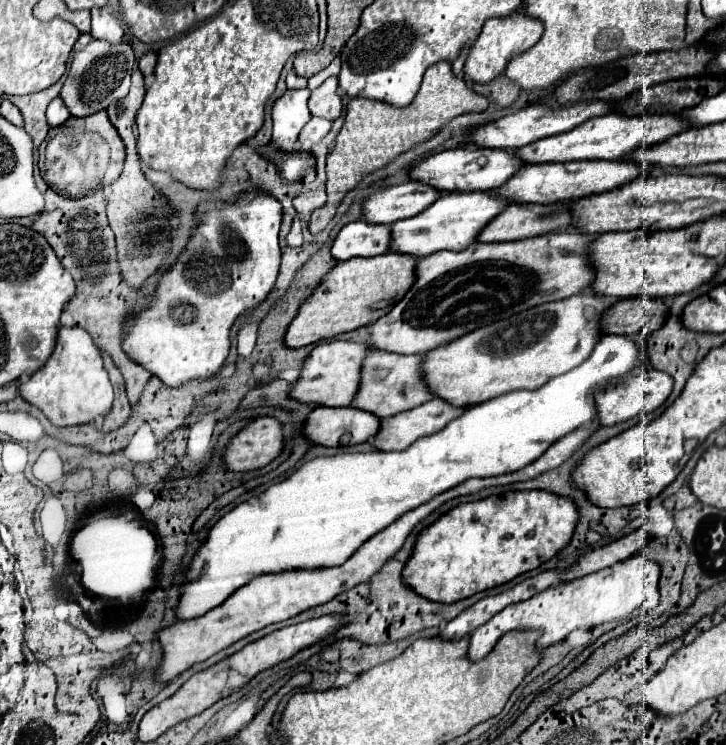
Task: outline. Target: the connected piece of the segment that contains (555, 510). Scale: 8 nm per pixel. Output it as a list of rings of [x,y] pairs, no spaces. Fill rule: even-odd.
[[[540,489],[508,491],[504,495],[490,495],[480,501],[462,503],[418,535],[414,553],[404,567],[404,583],[416,593],[424,593],[424,597],[440,603],[472,597],[474,593],[498,587],[526,571],[538,569],[542,563],[556,557],[572,541],[576,521],[580,521],[580,513],[570,497]]]

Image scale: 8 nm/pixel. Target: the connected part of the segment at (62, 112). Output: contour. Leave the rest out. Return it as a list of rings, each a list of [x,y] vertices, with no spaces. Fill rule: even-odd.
[[[56,97],[50,105],[48,105],[48,111],[46,111],[46,121],[48,121],[48,125],[54,129],[54,127],[60,127],[60,125],[64,125],[64,121],[70,117],[70,113],[68,113],[68,109],[64,107],[64,103],[62,103],[62,99],[60,97]]]

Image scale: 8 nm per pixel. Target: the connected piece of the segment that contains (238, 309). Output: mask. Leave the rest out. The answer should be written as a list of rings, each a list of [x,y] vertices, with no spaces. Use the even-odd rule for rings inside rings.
[[[248,193],[232,205],[204,203],[200,205],[200,215],[204,217],[200,227],[192,233],[190,243],[172,269],[160,279],[154,301],[146,311],[132,319],[122,341],[128,357],[138,361],[168,387],[180,387],[188,381],[208,381],[220,373],[230,353],[230,329],[234,321],[266,301],[270,291],[276,287],[282,259],[278,243],[282,205],[274,197],[268,197],[266,193]]]

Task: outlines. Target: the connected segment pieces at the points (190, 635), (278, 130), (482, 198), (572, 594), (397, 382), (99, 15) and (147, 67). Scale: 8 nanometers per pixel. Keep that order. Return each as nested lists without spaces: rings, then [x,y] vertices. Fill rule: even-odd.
[[[596,421],[594,425],[590,427],[582,427],[582,429],[576,429],[568,435],[564,435],[560,441],[556,441],[554,445],[548,447],[548,451],[538,457],[532,465],[526,465],[524,469],[518,469],[516,473],[506,473],[506,475],[500,475],[500,477],[486,477],[486,479],[468,479],[464,483],[460,483],[458,487],[446,491],[446,493],[440,493],[436,495],[432,501],[404,513],[398,521],[394,521],[390,527],[382,529],[380,533],[376,533],[372,539],[368,539],[344,565],[338,565],[338,567],[320,567],[320,569],[294,569],[294,571],[288,571],[288,573],[262,573],[260,577],[254,577],[248,585],[242,585],[240,589],[236,589],[236,593],[232,593],[232,597],[228,597],[220,607],[216,609],[210,609],[206,615],[202,617],[196,617],[196,619],[188,619],[188,621],[176,621],[174,625],[162,629],[158,633],[158,639],[162,643],[162,649],[164,649],[164,659],[160,663],[160,669],[158,669],[158,679],[160,681],[172,681],[174,677],[178,677],[182,671],[186,671],[190,665],[194,663],[200,663],[200,661],[206,661],[208,657],[212,657],[214,653],[226,649],[228,645],[240,641],[242,637],[258,631],[258,629],[264,629],[266,625],[270,623],[282,623],[310,607],[316,607],[316,605],[324,605],[328,603],[330,599],[334,599],[336,595],[356,587],[358,583],[364,583],[364,581],[370,581],[374,573],[378,573],[382,569],[382,565],[392,557],[396,555],[406,537],[410,535],[410,531],[422,521],[426,519],[432,511],[436,511],[442,503],[454,499],[454,497],[460,497],[460,495],[472,495],[484,487],[494,487],[494,485],[508,485],[508,483],[516,483],[516,481],[528,481],[528,479],[534,479],[546,471],[552,471],[556,467],[560,467],[568,457],[572,457],[572,453],[600,427],[600,423]]]
[[[296,89],[286,91],[272,107],[272,121],[274,121],[274,133],[272,143],[280,149],[292,147],[298,141],[298,135],[302,127],[310,121],[312,113],[308,109],[308,89]]]
[[[464,191],[464,193],[444,193],[426,211],[392,223],[392,249],[398,253],[408,253],[414,257],[426,257],[442,249],[464,251],[468,245],[478,241],[482,229],[500,215],[512,201],[500,197],[496,191]]]
[[[640,553],[622,563],[612,565],[608,569],[600,569],[592,575],[574,579],[570,583],[560,583],[556,587],[550,587],[550,589],[526,599],[526,601],[512,603],[506,609],[502,609],[500,613],[496,613],[490,621],[486,621],[484,625],[480,625],[478,629],[472,631],[470,645],[468,645],[468,659],[470,661],[484,659],[494,649],[496,641],[504,633],[518,629],[520,621],[528,629],[540,629],[536,647],[546,649],[550,645],[564,641],[566,635],[574,629],[580,629],[580,627],[594,629],[602,623],[620,621],[620,619],[632,615],[638,607],[642,607],[644,601],[646,601],[646,609],[650,611],[660,601],[658,577],[660,577],[660,567],[656,563],[652,563],[644,553]]]
[[[374,351],[364,359],[364,369],[362,369],[362,381],[360,381],[360,391],[356,399],[352,401],[354,407],[376,413],[378,417],[392,417],[396,413],[414,409],[422,405],[424,401],[430,401],[434,397],[432,389],[428,389],[424,381],[424,355],[398,355],[398,353],[384,353],[384,351]],[[380,371],[386,371],[384,377],[378,377]]]
[[[108,7],[102,9],[92,9],[92,37],[94,39],[104,39],[110,41],[112,45],[122,41],[124,29],[122,21],[118,15],[114,15]]]
[[[146,53],[146,55],[140,59],[140,71],[142,71],[142,75],[144,75],[146,87],[152,85],[152,79],[154,79],[154,67],[156,67],[156,55],[154,55],[154,53]]]

